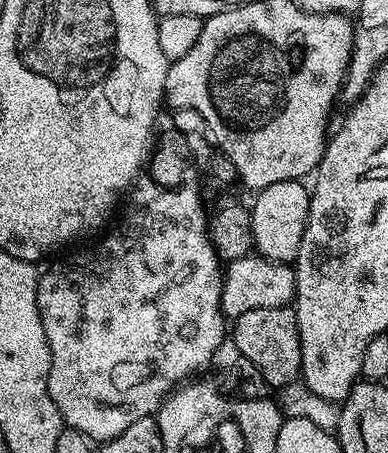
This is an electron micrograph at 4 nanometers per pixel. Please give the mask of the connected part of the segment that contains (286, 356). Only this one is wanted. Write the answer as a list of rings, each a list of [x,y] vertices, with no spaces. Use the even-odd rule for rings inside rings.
[[[293,306],[248,309],[232,323],[232,343],[245,362],[258,371],[271,389],[283,389],[299,382],[302,373],[300,329]]]

